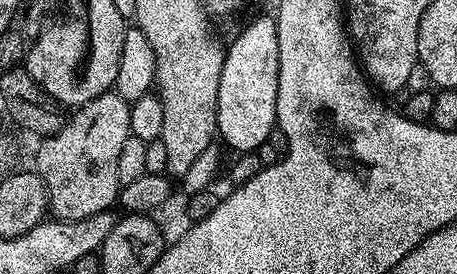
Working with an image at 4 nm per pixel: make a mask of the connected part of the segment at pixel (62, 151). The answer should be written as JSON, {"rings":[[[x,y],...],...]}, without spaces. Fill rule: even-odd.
{"rings":[[[117,90],[105,91],[100,97],[83,103],[71,115],[74,116],[71,119],[69,116],[56,134],[45,136],[38,147],[36,170],[42,176],[50,198],[49,210],[58,221],[92,217],[115,206],[120,190],[116,168],[124,141],[128,141],[130,136],[130,104],[124,97],[118,95]]]}

